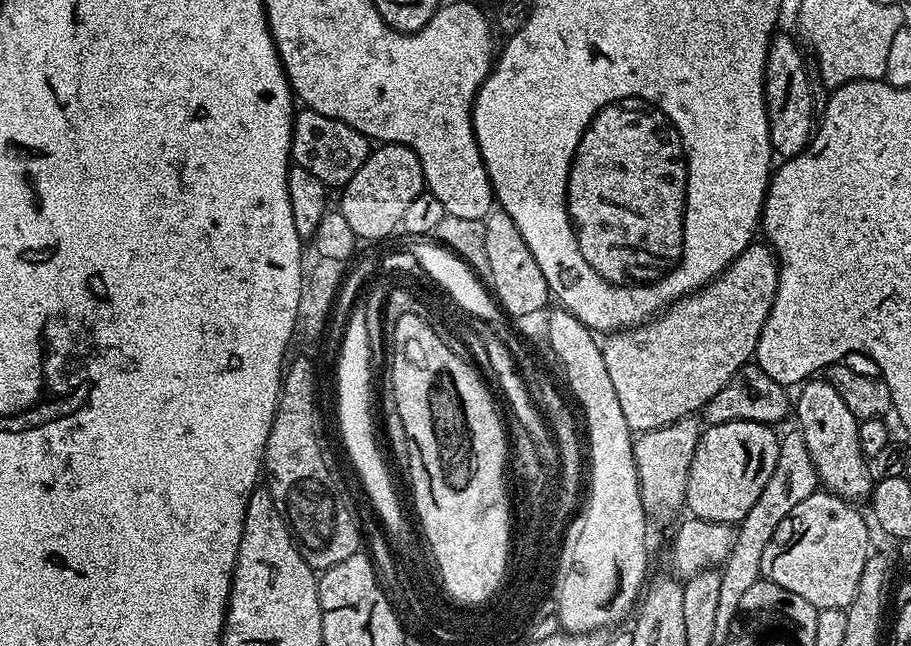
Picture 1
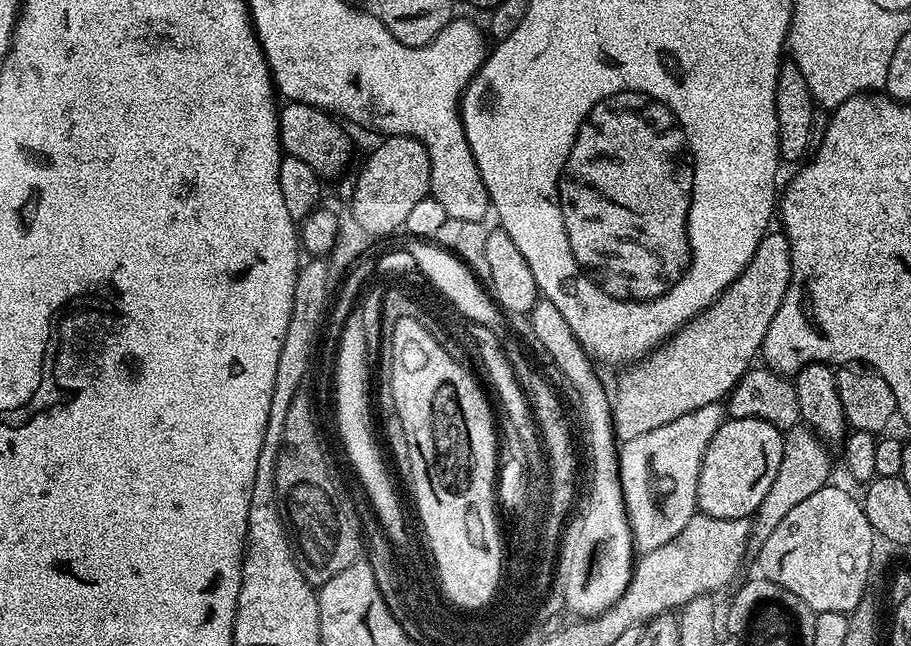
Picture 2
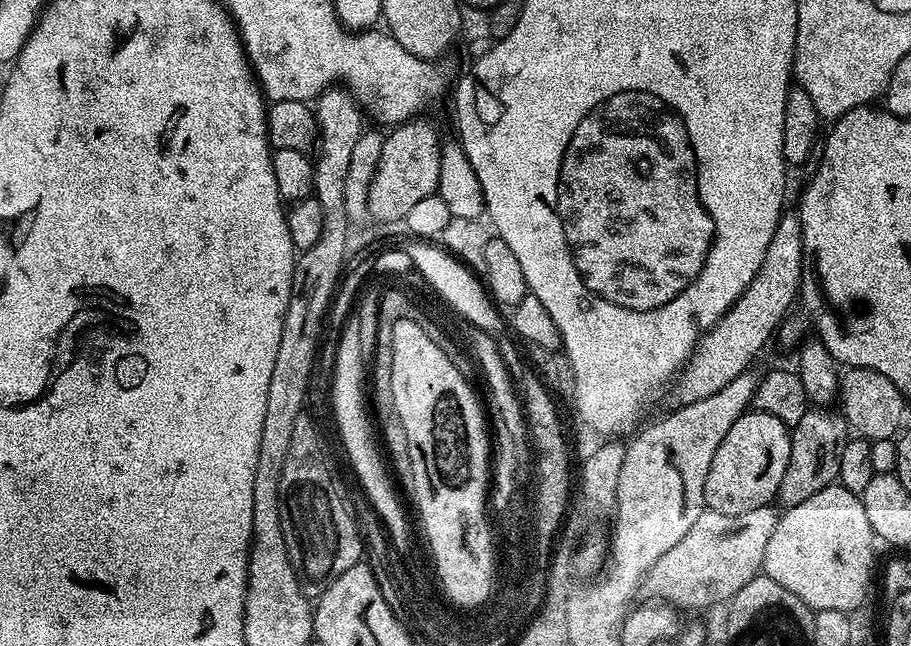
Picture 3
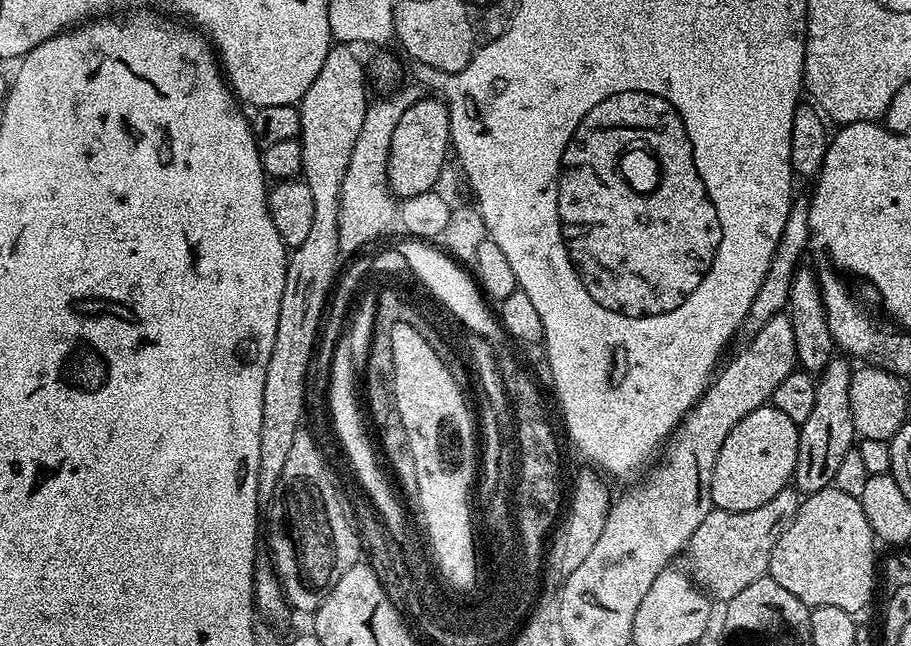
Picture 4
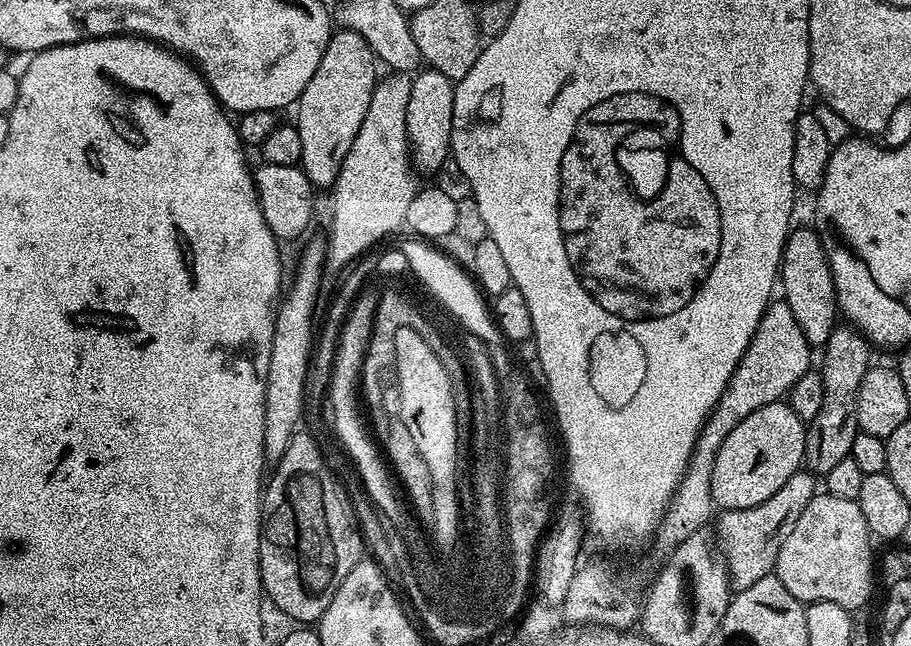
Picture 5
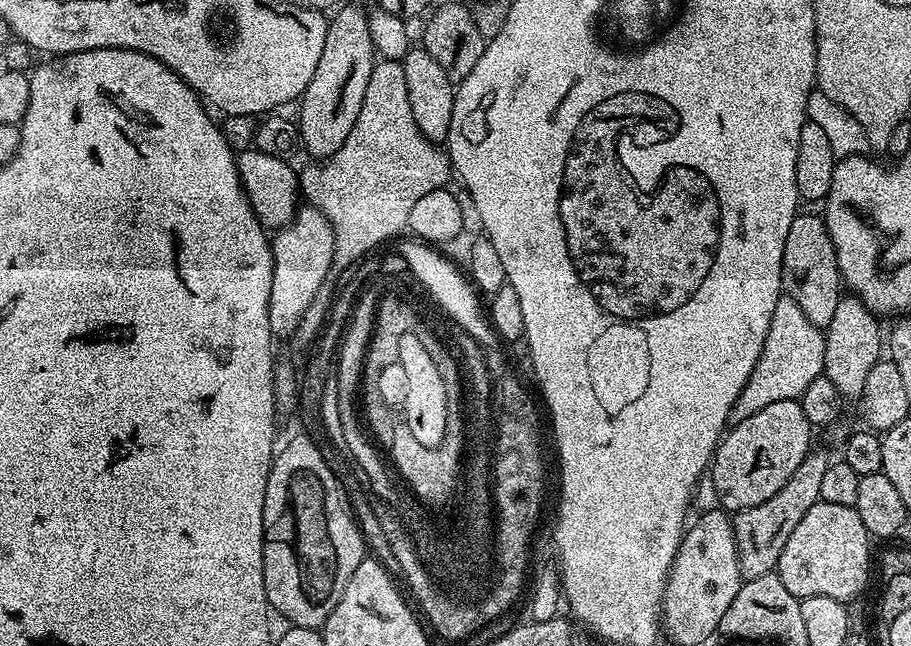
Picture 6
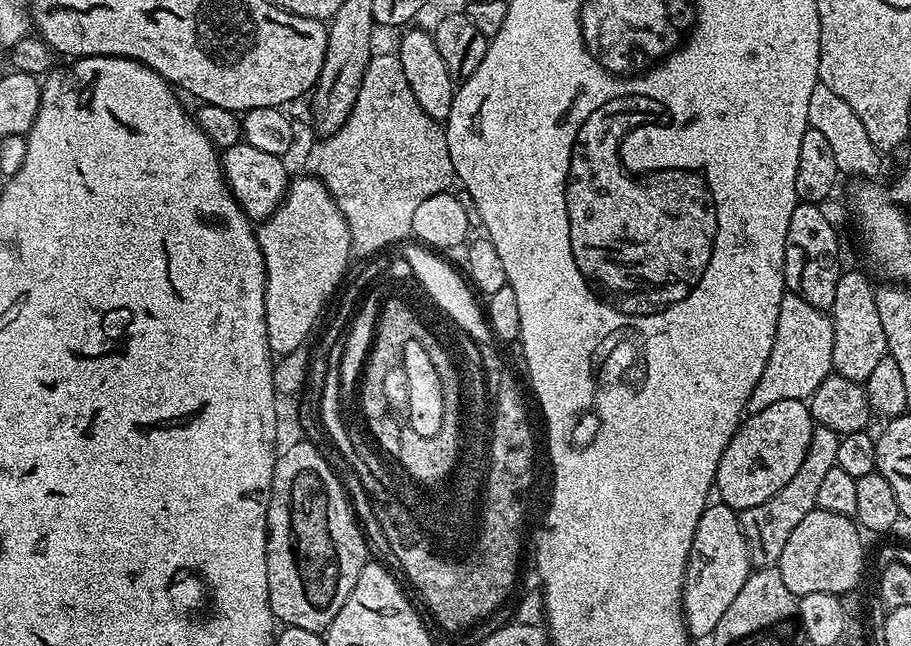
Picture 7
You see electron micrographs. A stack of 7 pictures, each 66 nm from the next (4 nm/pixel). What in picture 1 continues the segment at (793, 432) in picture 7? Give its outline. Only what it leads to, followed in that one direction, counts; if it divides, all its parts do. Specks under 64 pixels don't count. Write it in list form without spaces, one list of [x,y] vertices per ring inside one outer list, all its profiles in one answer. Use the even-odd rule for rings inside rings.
[[[749,420],[710,424],[701,431],[684,495],[687,511],[695,519],[736,526],[750,514],[750,506],[758,502],[758,494],[774,474],[774,462],[778,462],[780,441],[772,432],[769,425]]]

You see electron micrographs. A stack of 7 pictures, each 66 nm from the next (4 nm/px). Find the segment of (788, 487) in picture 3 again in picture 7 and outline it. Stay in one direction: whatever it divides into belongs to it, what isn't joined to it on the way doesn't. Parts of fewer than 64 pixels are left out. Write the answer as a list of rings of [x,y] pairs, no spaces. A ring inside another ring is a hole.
[[[841,271],[838,286],[834,290],[830,315],[834,326],[833,373],[863,384],[870,378],[870,373],[878,367],[878,362],[882,362],[882,358],[888,355],[886,334],[878,318],[874,284],[871,284],[860,272]]]

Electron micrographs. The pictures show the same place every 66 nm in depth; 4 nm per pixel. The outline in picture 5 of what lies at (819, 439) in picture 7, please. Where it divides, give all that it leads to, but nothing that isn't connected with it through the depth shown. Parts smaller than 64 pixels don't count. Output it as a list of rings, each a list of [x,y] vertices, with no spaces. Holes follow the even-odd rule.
[[[801,470],[788,479],[786,486],[782,486],[782,490],[778,490],[778,494],[770,494],[770,498],[766,498],[766,502],[749,508],[730,508],[721,511],[715,517],[716,532],[714,531],[714,536],[718,541],[718,548],[722,553],[722,564],[733,589],[739,590],[746,586],[754,586],[754,582],[758,582],[758,578],[773,575],[778,550],[782,546],[786,534],[790,534],[790,530],[794,530],[794,522],[798,522],[798,518],[802,518],[802,510],[806,510],[806,506],[810,506],[810,502],[817,495],[817,477],[807,470]]]

